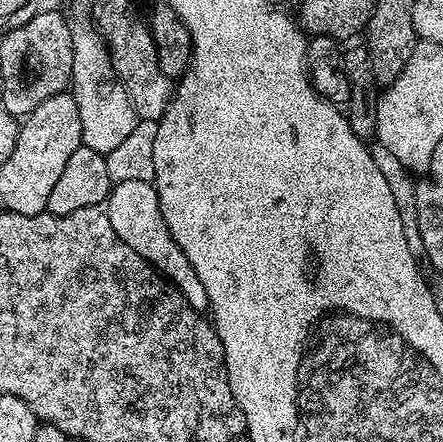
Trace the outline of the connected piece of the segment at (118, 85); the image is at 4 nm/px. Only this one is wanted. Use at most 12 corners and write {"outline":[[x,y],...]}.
{"outline":[[76,24],[69,92],[83,144],[106,155],[137,116],[110,52]]}

